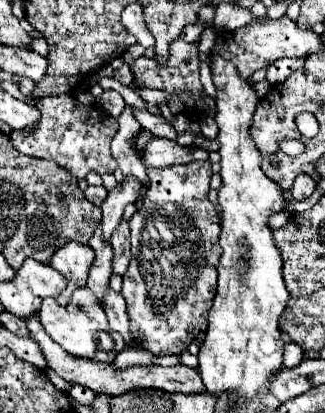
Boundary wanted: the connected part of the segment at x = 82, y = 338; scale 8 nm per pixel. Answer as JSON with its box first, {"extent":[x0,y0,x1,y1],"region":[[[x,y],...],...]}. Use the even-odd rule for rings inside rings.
{"extent":[39,287,125,363],"region":[[[87,287],[75,291],[67,307],[61,307],[53,297],[43,299],[39,309],[39,321],[55,343],[59,343],[67,353],[77,357],[111,363],[115,355],[125,349],[123,339],[119,339],[119,335],[115,335],[115,331],[109,329],[105,311],[95,303],[95,299],[91,299],[91,291],[87,291]]]}

